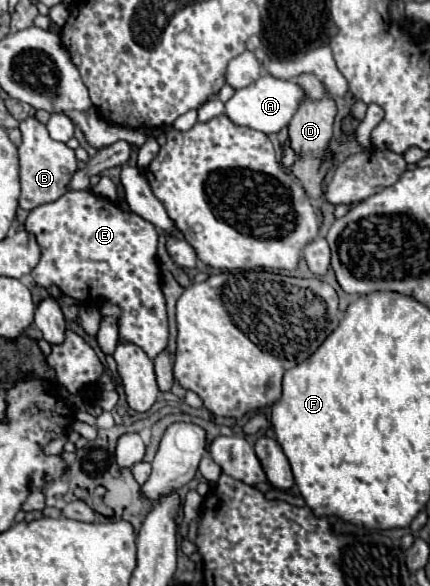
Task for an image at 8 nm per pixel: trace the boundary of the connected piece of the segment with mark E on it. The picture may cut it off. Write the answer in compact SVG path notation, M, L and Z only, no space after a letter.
M77 191L31 209L25 229L35 233L41 245L41 261L31 271L37 285L57 285L75 299L109 299L123 305L121 341L133 341L151 359L167 347L169 325L157 263L157 231L149 221L121 211L101 195Z

